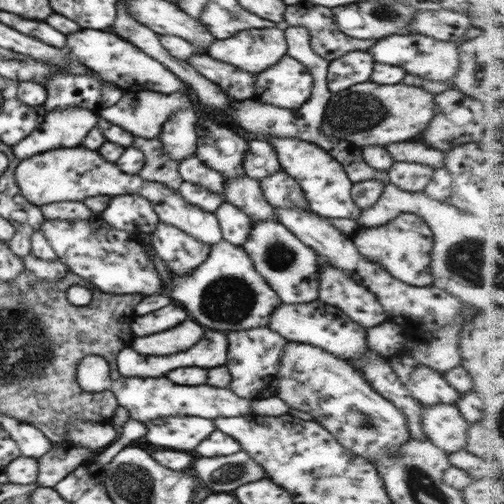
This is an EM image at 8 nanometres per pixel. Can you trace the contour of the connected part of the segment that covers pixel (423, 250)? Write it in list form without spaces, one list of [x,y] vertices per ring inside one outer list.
[[[404,213],[380,227],[359,227],[351,239],[364,258],[382,265],[394,279],[412,287],[433,285],[430,270],[433,232],[420,216]]]

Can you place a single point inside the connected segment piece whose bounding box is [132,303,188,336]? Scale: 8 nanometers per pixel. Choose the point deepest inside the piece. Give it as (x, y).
(169, 316)

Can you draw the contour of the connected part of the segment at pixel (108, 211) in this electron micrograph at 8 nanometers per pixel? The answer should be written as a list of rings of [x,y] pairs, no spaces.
[[[123,194],[111,197],[108,207],[99,216],[112,228],[129,233],[138,233],[145,238],[148,233],[156,229],[160,222],[152,204],[147,198],[139,194]]]

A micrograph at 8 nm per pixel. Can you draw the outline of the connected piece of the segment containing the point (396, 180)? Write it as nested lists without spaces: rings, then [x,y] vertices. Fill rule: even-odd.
[[[394,162],[389,180],[405,192],[423,192],[433,176],[433,168],[426,164]]]

